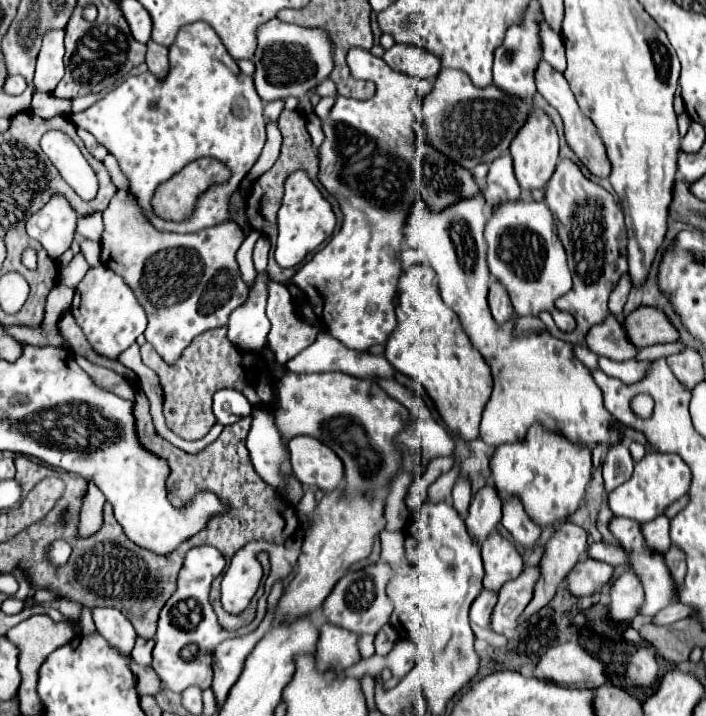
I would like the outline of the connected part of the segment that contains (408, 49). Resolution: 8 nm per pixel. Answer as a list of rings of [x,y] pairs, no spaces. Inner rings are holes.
[[[395,44],[391,50],[385,52],[383,60],[395,70],[415,78],[435,80],[441,70],[441,60],[435,54],[411,44]]]

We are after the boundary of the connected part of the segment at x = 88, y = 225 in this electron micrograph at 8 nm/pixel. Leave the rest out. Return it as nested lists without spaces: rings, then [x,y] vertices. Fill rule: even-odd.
[[[93,212],[87,216],[79,216],[77,220],[77,234],[89,240],[99,242],[103,232],[103,220],[101,220],[101,212]]]

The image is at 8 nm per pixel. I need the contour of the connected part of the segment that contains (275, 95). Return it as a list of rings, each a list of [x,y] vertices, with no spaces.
[[[273,18],[271,22],[265,22],[259,28],[259,46],[253,64],[257,68],[253,78],[255,88],[263,102],[285,100],[289,96],[295,96],[301,104],[309,104],[309,114],[311,114],[313,90],[323,80],[327,80],[335,68],[333,42],[331,38],[327,38],[327,34],[321,28],[303,28]]]

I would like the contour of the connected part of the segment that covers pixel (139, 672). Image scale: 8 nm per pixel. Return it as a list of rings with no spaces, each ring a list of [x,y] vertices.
[[[133,664],[131,672],[137,678],[137,692],[139,694],[157,694],[161,690],[159,678],[157,678],[157,674],[153,674],[151,668],[141,668],[141,666]]]

